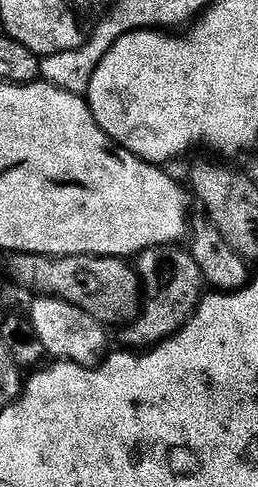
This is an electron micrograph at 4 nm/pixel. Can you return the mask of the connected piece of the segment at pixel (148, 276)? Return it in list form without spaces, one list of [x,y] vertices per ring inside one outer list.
[[[184,245],[151,247],[141,251],[134,263],[134,270],[140,277],[143,287],[140,314],[127,324],[124,339],[129,348],[147,349],[169,339],[181,331],[188,316],[196,311],[200,304],[206,284],[198,261],[194,261],[191,250]]]

